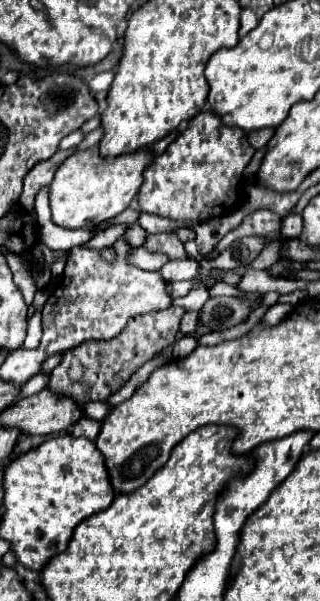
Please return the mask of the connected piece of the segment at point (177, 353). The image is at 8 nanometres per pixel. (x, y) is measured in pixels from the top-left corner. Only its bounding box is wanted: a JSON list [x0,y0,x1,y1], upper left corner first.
[173,336,197,358]

